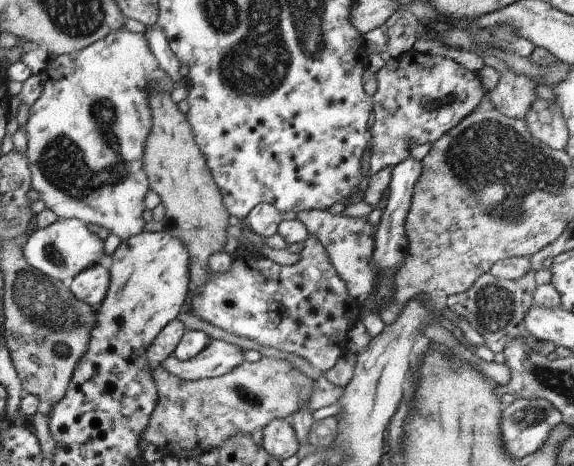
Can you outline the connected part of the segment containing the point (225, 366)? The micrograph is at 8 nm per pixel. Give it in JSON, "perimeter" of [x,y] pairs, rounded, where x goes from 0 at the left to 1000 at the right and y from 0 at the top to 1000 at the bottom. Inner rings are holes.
{"perimeter":[[[366,727],[362,740],[334,770],[315,777],[296,762],[279,785],[314,813],[343,815],[395,803],[425,775],[423,751],[416,742],[383,727]]]}

